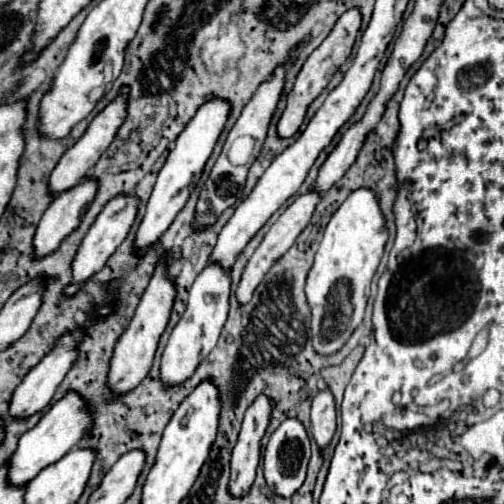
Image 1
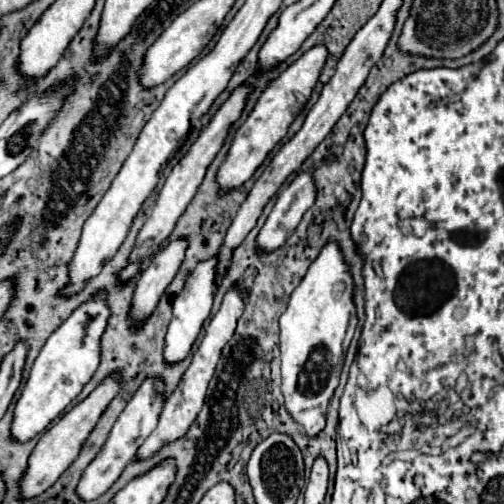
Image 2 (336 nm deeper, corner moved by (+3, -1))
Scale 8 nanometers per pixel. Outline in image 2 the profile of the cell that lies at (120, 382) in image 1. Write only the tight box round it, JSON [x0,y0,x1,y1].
[19,379,119,499]

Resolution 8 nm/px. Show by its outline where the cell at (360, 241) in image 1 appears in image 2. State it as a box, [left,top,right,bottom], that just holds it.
[279,243,357,439]

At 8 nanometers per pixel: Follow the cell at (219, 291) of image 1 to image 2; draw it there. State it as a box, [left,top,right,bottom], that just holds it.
[77,379,165,501]

